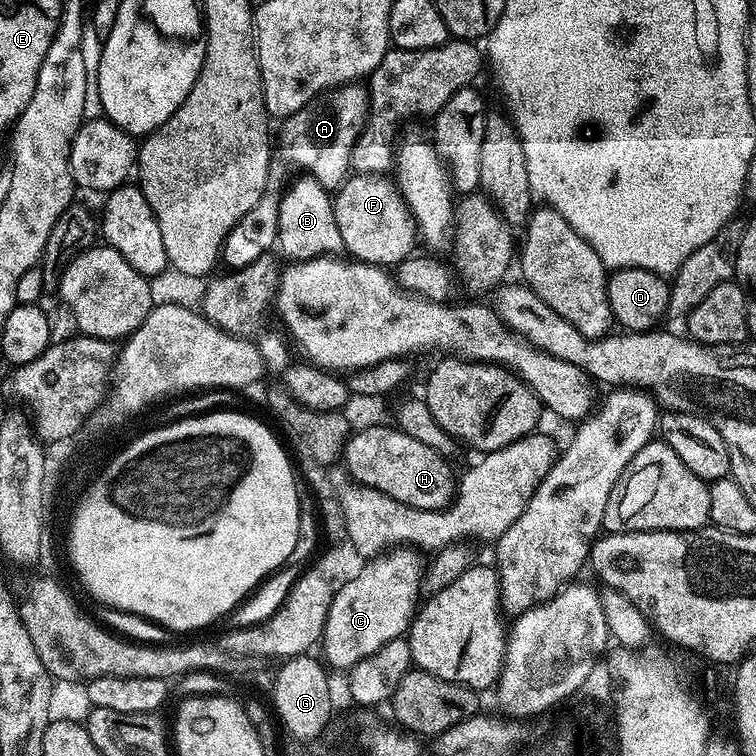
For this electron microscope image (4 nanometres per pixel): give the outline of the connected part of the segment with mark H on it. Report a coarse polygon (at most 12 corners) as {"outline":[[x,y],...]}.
{"outline":[[395,427],[353,431],[342,464],[406,506],[447,508],[441,453]]}

